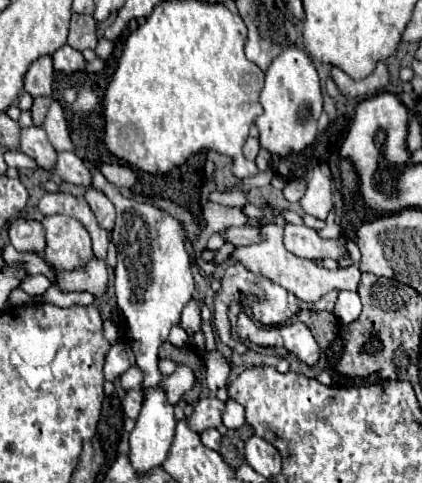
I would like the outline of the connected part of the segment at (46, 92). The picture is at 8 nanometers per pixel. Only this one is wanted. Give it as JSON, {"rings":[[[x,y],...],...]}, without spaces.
{"rings":[[[52,57],[36,59],[24,75],[24,91],[32,97],[50,97],[52,95]]]}

